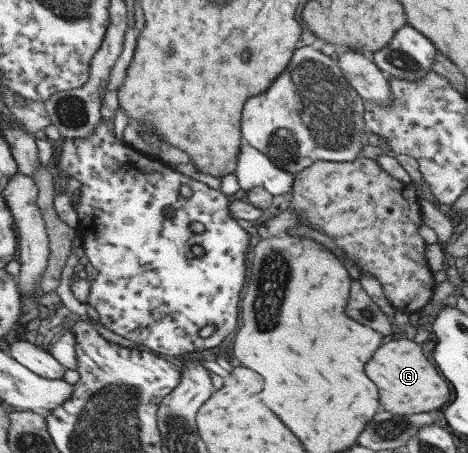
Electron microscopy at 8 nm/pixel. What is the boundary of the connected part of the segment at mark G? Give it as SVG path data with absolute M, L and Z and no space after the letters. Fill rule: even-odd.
M411 338L386 343L374 355L374 361L370 361L370 365L366 365L366 373L370 373L370 379L380 387L384 409L392 411L396 415L436 411L444 403L450 401L448 381L440 375L438 367L424 355L422 345Z

